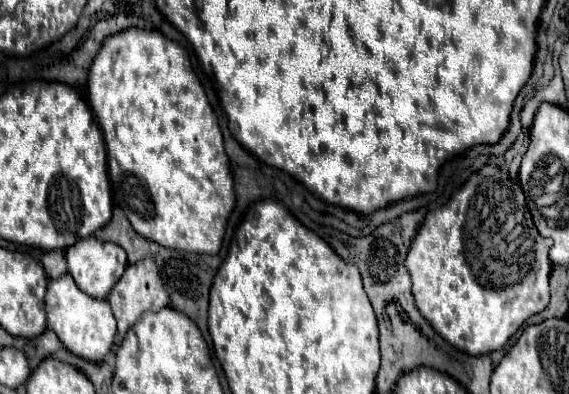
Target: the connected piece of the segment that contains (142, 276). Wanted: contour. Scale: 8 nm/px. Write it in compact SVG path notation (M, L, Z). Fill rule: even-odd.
M141 259L135 265L129 265L125 269L123 277L113 285L107 301L111 303L113 315L117 319L117 333L121 335L121 337L117 337L117 341L121 341L123 335L129 331L129 327L133 323L137 323L145 311L155 313L155 311L163 309L165 305L169 305L169 295L165 291L165 285L163 285L163 281L159 277L159 271L157 271L155 263L151 259Z

